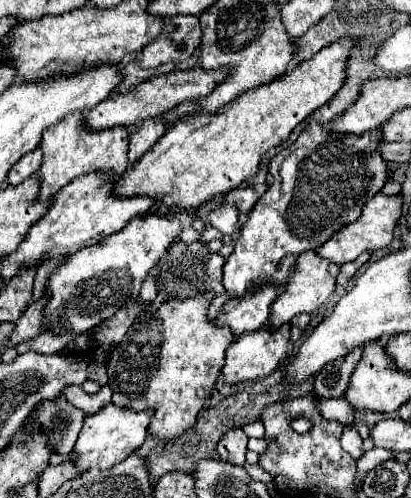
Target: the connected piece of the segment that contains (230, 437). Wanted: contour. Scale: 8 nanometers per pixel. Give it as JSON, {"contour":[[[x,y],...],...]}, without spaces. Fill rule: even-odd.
{"contour":[[[231,430],[227,432],[221,442],[217,444],[217,452],[219,452],[219,460],[223,462],[229,462],[233,466],[245,466],[247,458],[247,436],[243,430]]]}

